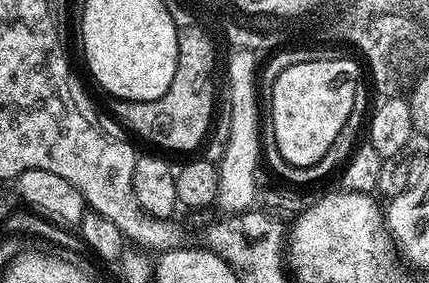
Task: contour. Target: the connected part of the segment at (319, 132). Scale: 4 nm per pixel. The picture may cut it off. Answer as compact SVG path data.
M308 60L287 66L271 89L269 112L279 152L291 166L311 166L331 150L331 142L343 132L343 122L355 106L357 83L363 80L363 68L353 60Z

